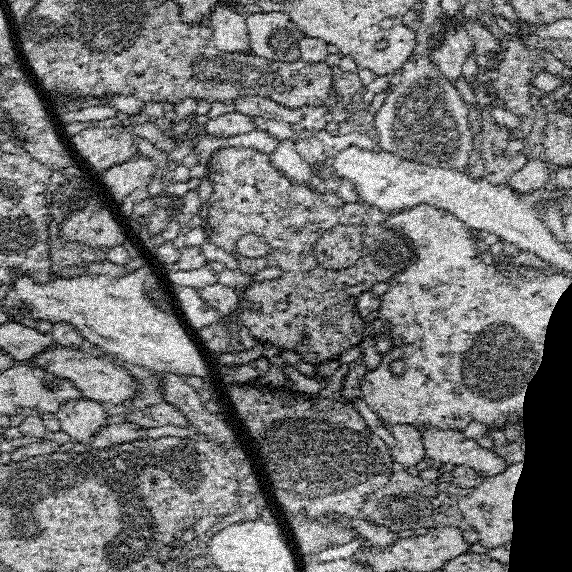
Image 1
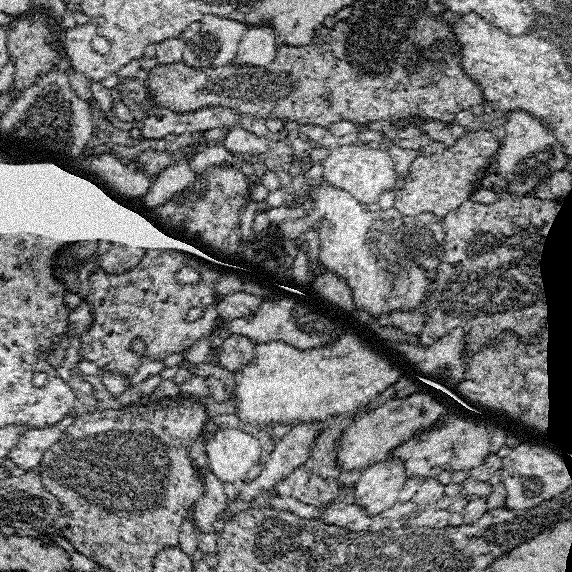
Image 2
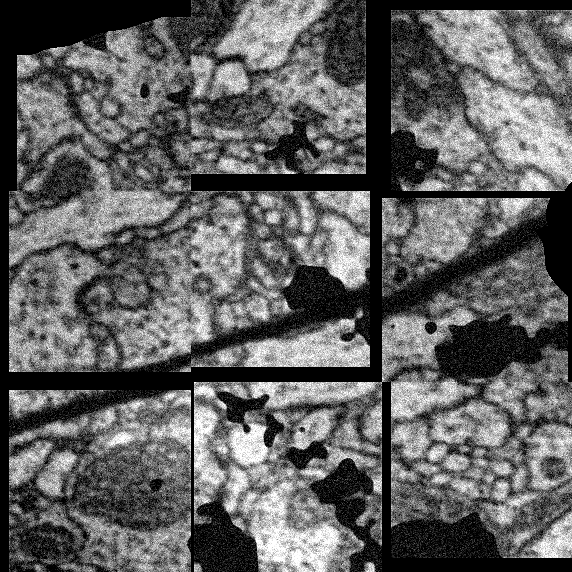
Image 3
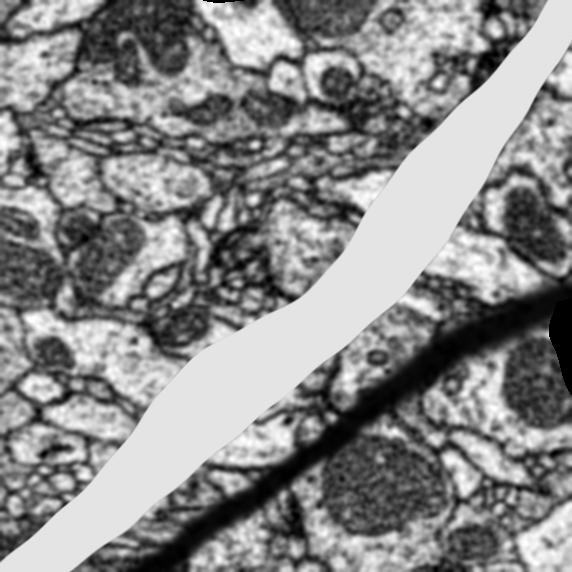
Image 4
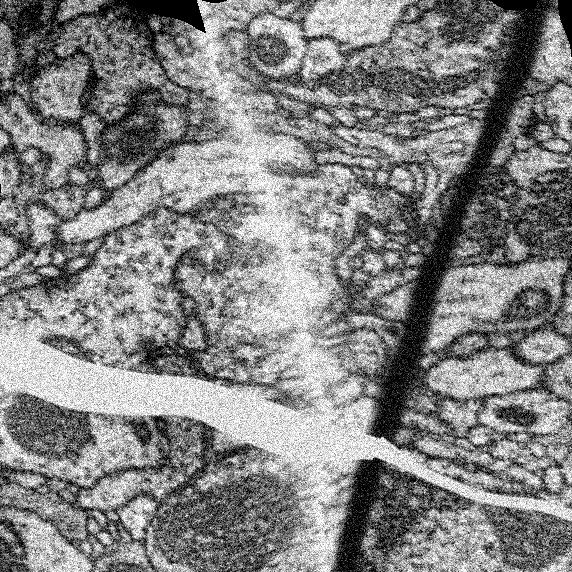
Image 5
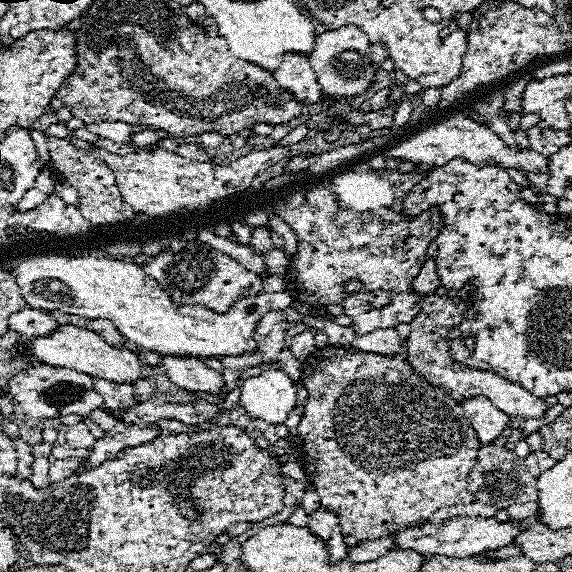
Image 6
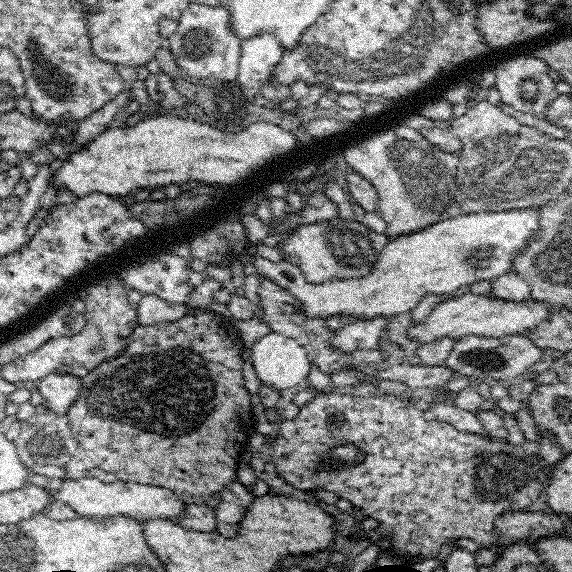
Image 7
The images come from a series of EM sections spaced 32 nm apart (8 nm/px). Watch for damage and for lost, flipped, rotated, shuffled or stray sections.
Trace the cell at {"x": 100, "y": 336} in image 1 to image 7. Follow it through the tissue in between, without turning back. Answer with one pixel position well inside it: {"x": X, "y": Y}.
{"x": 459, "y": 250}

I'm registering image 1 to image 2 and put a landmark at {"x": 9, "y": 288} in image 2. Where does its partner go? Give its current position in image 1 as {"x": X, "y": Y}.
{"x": 446, "y": 279}

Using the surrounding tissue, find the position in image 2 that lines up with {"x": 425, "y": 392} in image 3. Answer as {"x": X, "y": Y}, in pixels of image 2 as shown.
{"x": 409, "y": 419}

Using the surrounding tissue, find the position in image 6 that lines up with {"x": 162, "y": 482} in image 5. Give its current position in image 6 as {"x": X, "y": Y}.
{"x": 454, "y": 379}

